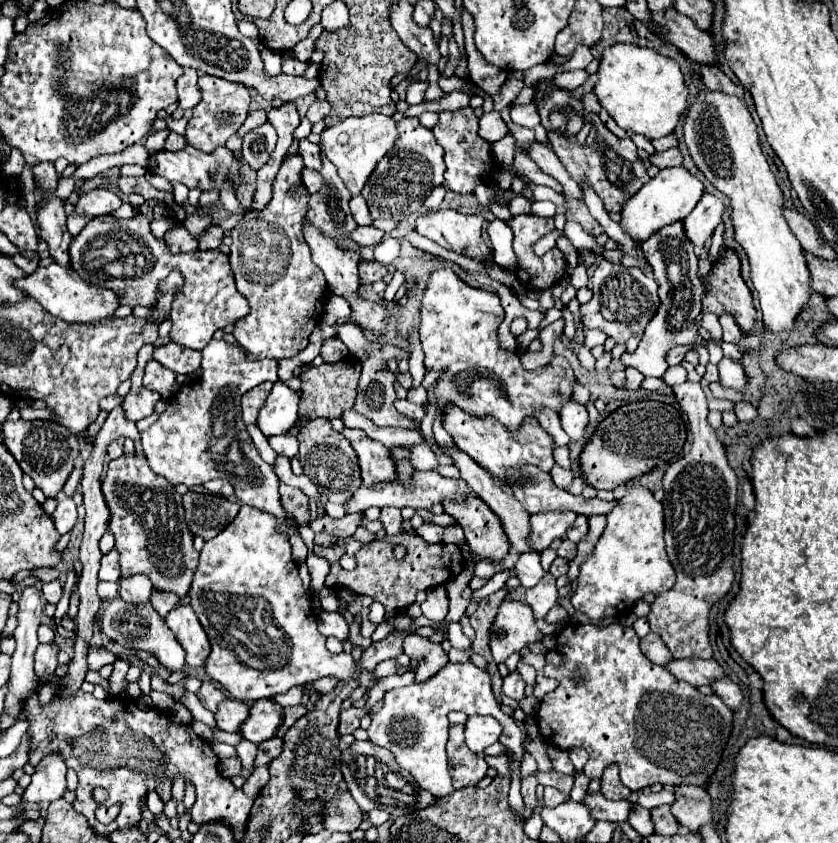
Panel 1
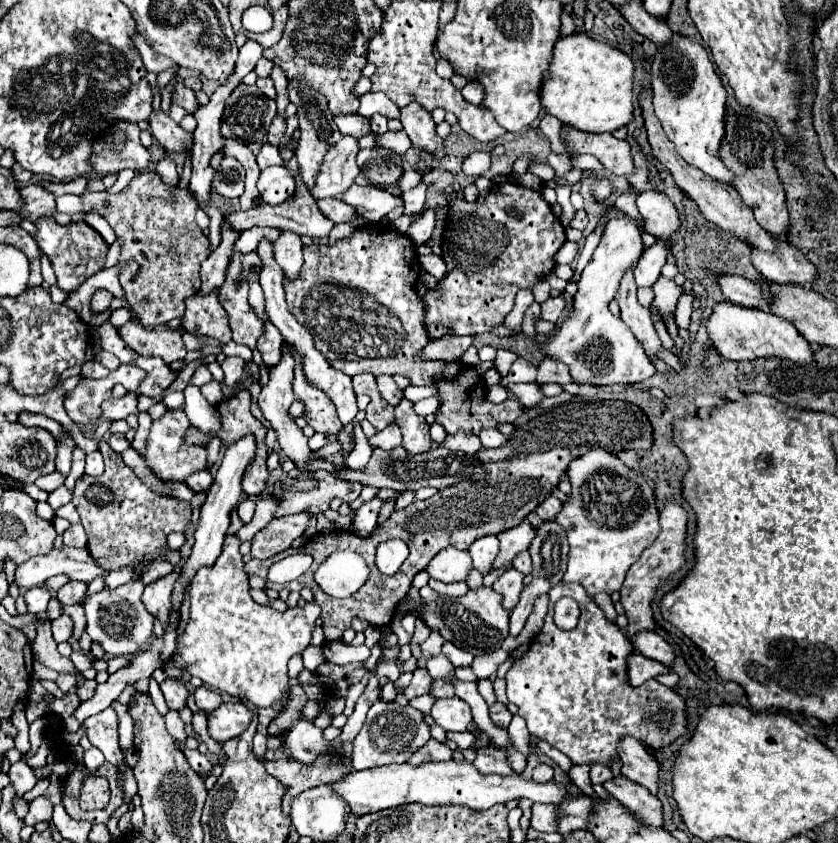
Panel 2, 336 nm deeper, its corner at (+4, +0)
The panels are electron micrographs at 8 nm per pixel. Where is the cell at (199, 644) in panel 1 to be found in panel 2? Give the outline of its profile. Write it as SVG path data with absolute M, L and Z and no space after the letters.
M172 572L160 580L156 580L154 584L146 586L144 590L144 606L148 608L148 612L158 618L162 622L164 628L170 626L170 612L172 612L172 594L174 594L174 586L178 582L180 574Z

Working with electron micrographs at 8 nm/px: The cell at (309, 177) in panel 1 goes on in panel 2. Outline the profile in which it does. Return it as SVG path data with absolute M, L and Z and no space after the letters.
M268 166L260 172L258 192L266 204L280 204L296 190L294 174L286 166Z

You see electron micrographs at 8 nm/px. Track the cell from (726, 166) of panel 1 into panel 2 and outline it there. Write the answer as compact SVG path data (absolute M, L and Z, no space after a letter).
M676 36L670 44L658 46L652 64L652 92L654 92L654 110L668 140L676 146L676 152L694 168L704 174L734 186L736 174L722 162L718 150L724 140L724 122L726 122L726 98L728 92L722 86L720 76L710 62L708 50L698 42Z

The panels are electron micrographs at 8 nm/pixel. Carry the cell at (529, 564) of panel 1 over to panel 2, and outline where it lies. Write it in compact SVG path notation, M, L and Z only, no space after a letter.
M484 536L484 538L478 538L470 546L468 552L472 556L474 568L484 574L484 572L492 572L494 570L494 560L498 556L498 550L500 550L498 538L496 536Z

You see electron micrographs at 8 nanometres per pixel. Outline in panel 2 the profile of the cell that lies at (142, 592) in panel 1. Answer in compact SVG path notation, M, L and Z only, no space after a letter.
M64 546L62 550L52 550L50 554L44 554L40 558L30 558L28 562L24 562L24 566L18 566L16 584L28 590L44 586L44 582L56 574L68 574L70 580L92 582L94 578L108 574L108 570L104 570L90 556L88 550Z

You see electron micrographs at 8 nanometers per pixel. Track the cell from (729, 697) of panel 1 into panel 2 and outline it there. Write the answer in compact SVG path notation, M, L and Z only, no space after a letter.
M656 632L638 634L632 644L638 646L640 654L644 654L646 658L658 660L658 662L662 662L662 664L666 664L666 666L672 666L672 664L674 664L676 654L674 654L672 646L670 646L662 636L658 636Z

